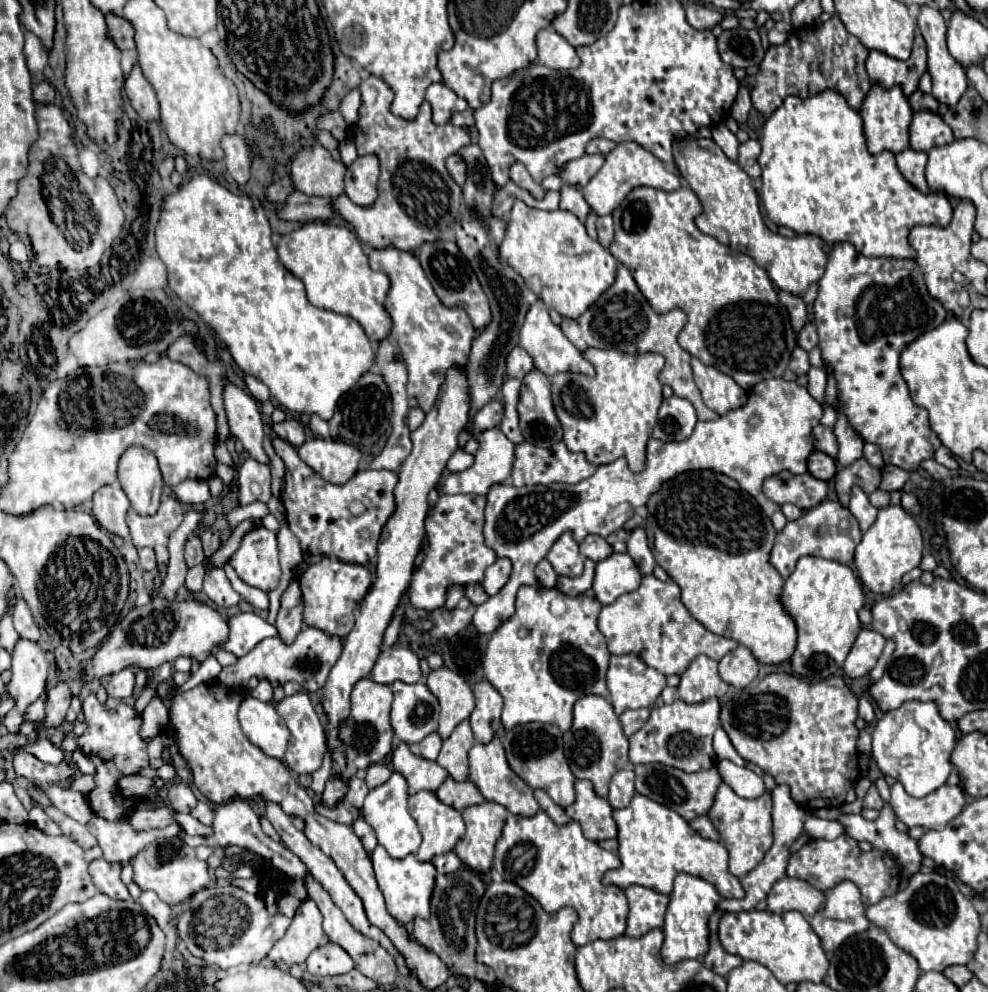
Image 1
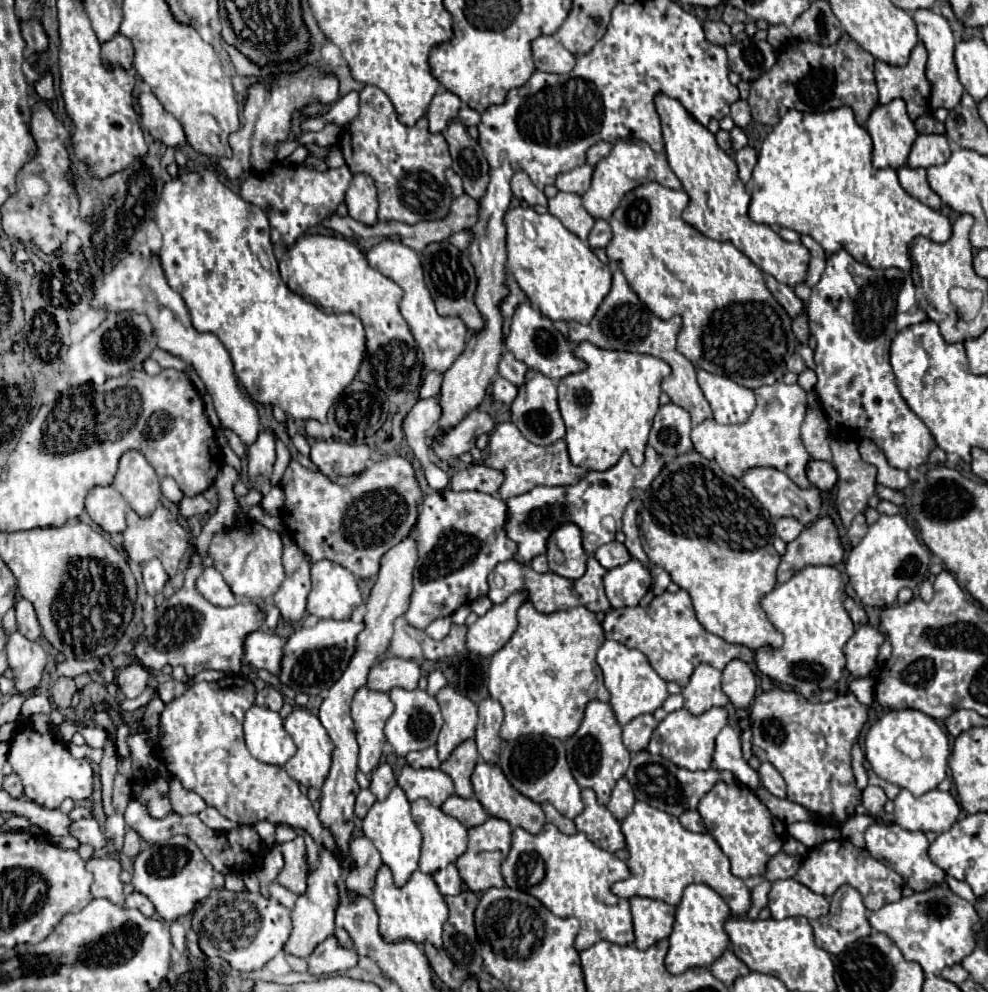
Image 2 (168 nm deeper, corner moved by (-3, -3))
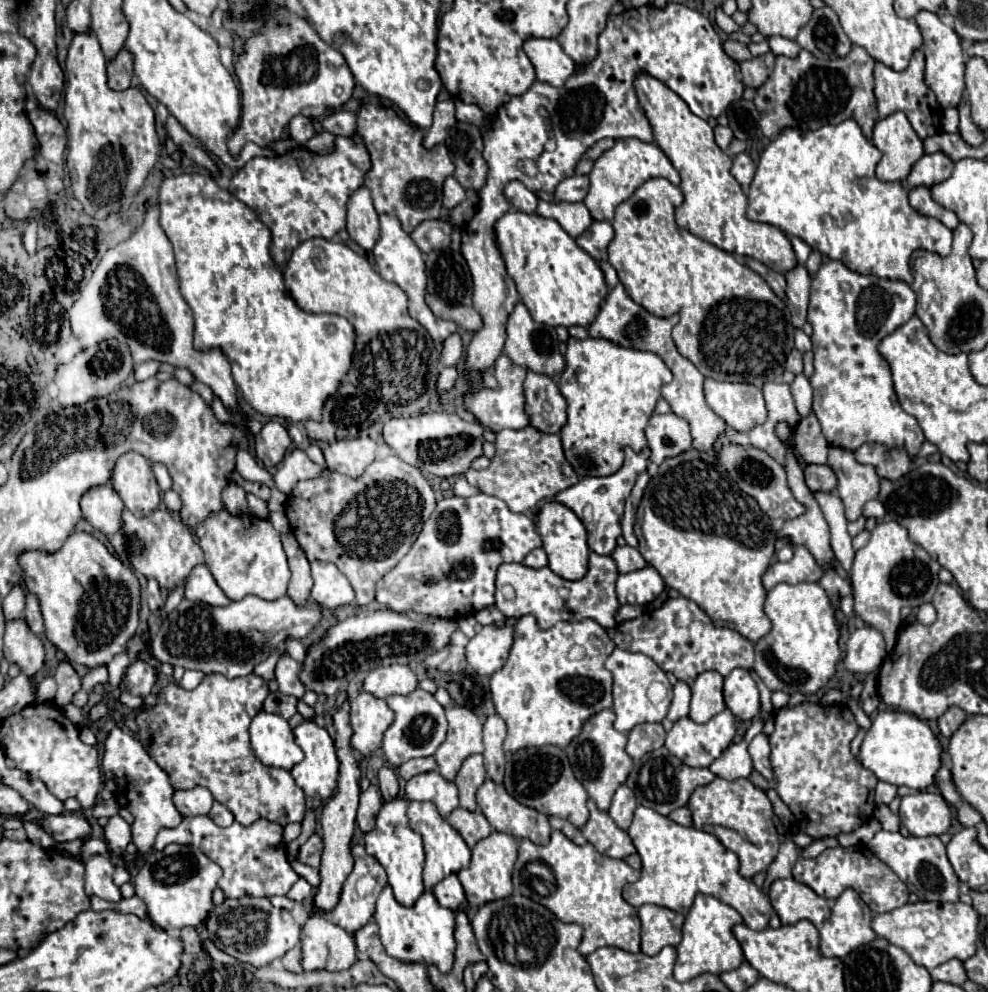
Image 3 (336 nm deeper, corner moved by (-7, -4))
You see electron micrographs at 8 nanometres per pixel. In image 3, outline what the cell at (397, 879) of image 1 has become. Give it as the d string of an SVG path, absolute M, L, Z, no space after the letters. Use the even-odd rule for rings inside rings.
M386 885L376 901L374 919L380 927L380 939L390 957L400 961L424 961L448 973L454 963L454 911L438 905L432 891L424 891L412 907L404 907L394 899L392 887Z

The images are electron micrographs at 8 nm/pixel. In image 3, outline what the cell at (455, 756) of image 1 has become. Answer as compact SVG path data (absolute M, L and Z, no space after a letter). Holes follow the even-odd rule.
M470 755L462 763L462 767L460 767L460 771L454 779L454 783L460 791L460 807L464 807L468 811L478 809L474 795L476 795L476 789L482 785L484 777L486 777L486 771L484 771L484 765L482 765L482 755Z

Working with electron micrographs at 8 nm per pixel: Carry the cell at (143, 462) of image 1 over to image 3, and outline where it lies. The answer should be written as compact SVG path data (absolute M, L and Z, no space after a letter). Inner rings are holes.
M124 453L114 467L112 487L134 515L150 515L160 503L160 487L152 473L152 465L140 453Z

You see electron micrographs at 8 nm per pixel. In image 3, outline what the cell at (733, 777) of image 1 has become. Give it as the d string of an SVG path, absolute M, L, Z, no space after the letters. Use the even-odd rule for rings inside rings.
M882 829L868 841L868 849L908 883L908 889L918 895L920 901L958 901L958 877L946 859L946 847L938 837L904 837L902 833Z

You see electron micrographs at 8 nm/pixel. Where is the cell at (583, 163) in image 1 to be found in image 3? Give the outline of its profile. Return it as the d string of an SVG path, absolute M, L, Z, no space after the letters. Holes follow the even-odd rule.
M572 175L568 179L564 179L556 191L554 197L556 201L568 201L568 203L576 203L576 201L584 201L586 193L590 187L590 179L588 175Z

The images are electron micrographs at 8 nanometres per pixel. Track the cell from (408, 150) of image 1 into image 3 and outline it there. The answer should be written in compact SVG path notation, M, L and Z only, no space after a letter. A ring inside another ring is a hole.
M366 103L358 111L356 135L370 153L372 167L364 177L364 185L372 191L374 207L380 215L396 215L406 233L414 231L426 219L438 219L442 213L442 183L454 173L444 143L426 149L426 129L414 127L392 107Z

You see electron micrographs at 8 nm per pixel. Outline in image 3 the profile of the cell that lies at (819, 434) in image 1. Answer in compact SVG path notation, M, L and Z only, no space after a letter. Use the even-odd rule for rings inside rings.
M814 413L800 419L796 425L796 449L806 463L826 463L830 445L826 443L826 437L822 435L818 419L814 419Z

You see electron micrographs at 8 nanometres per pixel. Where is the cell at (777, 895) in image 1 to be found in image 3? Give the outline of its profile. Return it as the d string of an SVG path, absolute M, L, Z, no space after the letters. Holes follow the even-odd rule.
M792 877L774 881L768 897L782 925L790 925L800 919L822 923L830 917L828 901L816 895L808 885L794 881Z

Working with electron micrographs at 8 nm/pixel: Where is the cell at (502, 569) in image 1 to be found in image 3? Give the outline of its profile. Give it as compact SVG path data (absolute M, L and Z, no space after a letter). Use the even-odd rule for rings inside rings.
M590 553L590 567L586 577L578 581L568 581L558 577L550 567L544 569L530 569L522 563L504 563L498 567L496 575L496 607L506 617L522 617L522 615L534 615L538 619L538 625L542 629L552 627L558 621L580 621L580 619L594 619L604 629L616 627L616 611L620 607L614 583L618 579L618 569L612 557ZM510 585L514 589L514 599L506 599L502 595L502 587Z

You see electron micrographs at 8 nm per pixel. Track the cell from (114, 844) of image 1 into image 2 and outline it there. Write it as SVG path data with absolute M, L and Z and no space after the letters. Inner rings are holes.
M82 818L70 824L70 834L80 840L82 844L90 844L96 850L100 850L106 844L106 836L102 826L94 818Z

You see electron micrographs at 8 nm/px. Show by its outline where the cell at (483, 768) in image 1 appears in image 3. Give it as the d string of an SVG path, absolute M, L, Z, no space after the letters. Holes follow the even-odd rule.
M486 777L484 783L478 787L476 803L478 803L478 807L482 809L482 813L486 815L486 819L490 821L490 825L496 831L510 833L510 835L520 837L520 839L530 839L530 841L534 841L538 845L546 845L550 841L552 829L550 829L548 817L542 815L540 811L534 811L532 807L526 807L526 805L518 803L512 795L508 795L508 791L500 783L494 783L490 777Z

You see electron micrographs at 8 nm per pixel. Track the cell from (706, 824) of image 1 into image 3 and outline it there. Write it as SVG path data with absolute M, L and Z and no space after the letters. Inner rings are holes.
M680 807L676 811L672 811L668 815L668 819L676 821L678 825L684 825L684 827L692 827L692 815L690 815L690 809L688 807Z

